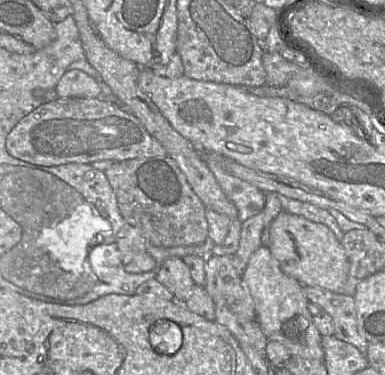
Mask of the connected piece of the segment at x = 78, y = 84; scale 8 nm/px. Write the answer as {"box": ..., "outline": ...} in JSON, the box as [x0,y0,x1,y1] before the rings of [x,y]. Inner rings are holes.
{"box":[56,70,101,98],"outline":[[[68,70],[56,86],[58,98],[98,98],[101,87],[97,80],[82,70]]]}

